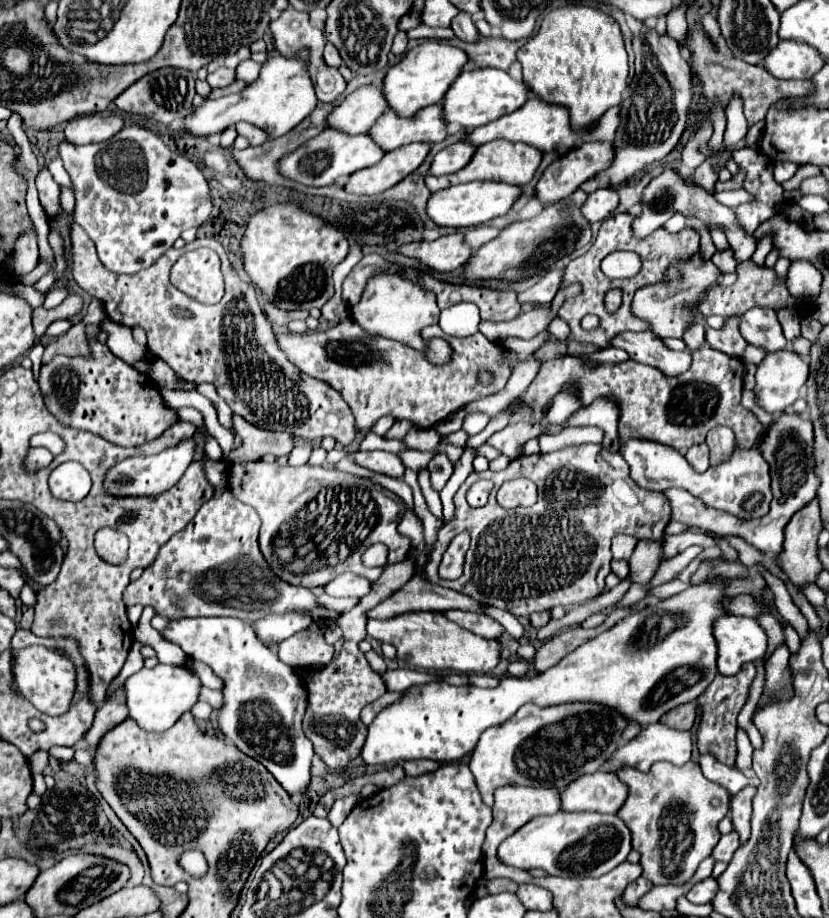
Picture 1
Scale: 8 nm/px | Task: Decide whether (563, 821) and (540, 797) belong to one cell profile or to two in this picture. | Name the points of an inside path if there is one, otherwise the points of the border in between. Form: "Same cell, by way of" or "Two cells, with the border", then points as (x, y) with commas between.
Two cells, with the border (497, 857), (498, 846), (506, 838), (517, 833), (522, 826), (533, 821), (534, 818), (557, 814), (561, 811)

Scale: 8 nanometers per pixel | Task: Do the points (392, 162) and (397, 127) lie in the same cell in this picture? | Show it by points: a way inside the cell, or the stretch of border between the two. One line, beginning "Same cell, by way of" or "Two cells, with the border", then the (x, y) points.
Two cells, with the border (385, 153), (391, 152), (396, 148), (401, 148), (402, 146), (407, 146), (416, 142), (428, 143), (431, 145)

